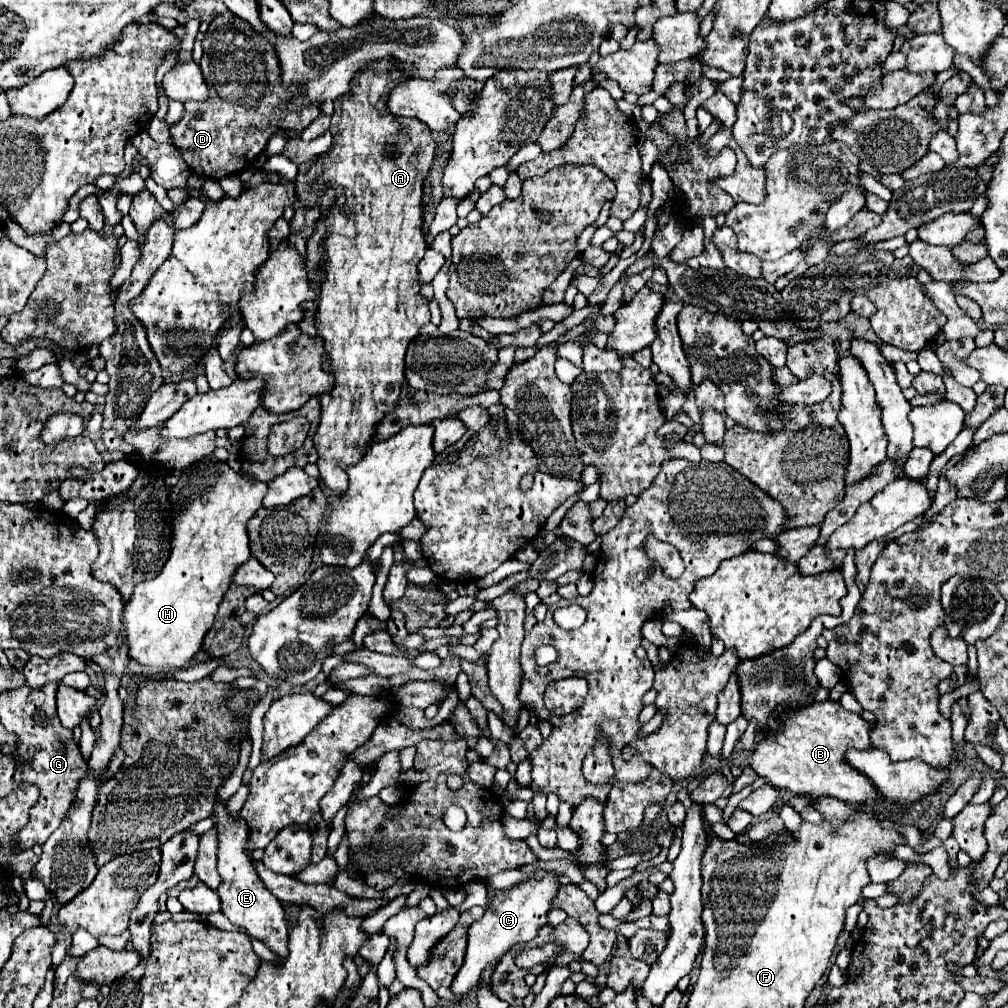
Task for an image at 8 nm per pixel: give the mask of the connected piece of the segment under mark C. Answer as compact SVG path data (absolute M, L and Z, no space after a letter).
M549 875L543 879L529 879L525 883L519 883L509 891L499 891L491 899L489 907L485 909L485 915L469 927L465 961L451 983L451 993L457 995L459 1001L463 1001L471 991L475 991L481 985L483 971L491 965L497 965L501 957L511 951L513 945L527 943L537 937L537 931L547 921L547 913L551 909L551 901L557 889L559 889L559 875Z

